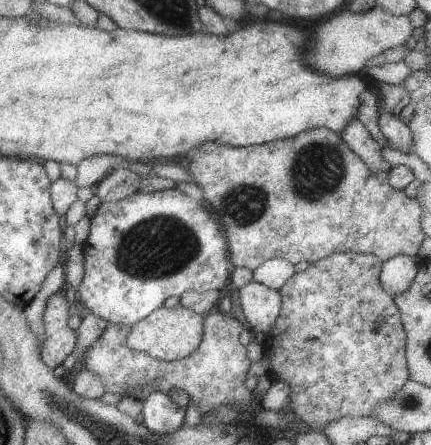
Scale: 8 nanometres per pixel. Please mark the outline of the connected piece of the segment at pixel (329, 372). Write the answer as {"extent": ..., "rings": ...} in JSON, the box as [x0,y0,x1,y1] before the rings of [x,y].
{"extent":[261,251,411,429],"rings":[[[335,251],[334,255],[329,255],[329,257],[325,257],[324,259],[321,259],[319,262],[311,262],[309,267],[305,269],[302,273],[295,273],[285,285],[283,285],[283,288],[280,290],[282,293],[282,299],[283,299],[283,306],[281,315],[279,315],[279,319],[275,321],[275,327],[267,333],[265,337],[261,339],[262,346],[263,346],[263,352],[267,353],[269,357],[271,357],[271,371],[273,371],[272,376],[270,379],[281,379],[281,381],[287,381],[287,383],[291,383],[291,410],[293,410],[309,427],[313,427],[313,429],[323,429],[323,427],[327,427],[329,423],[335,423],[335,421],[339,421],[339,419],[343,418],[359,418],[359,417],[371,417],[379,411],[379,407],[387,401],[387,399],[393,399],[393,395],[397,395],[401,389],[407,385],[407,383],[411,380],[410,375],[410,368],[408,367],[408,358],[407,358],[407,345],[408,345],[408,336],[407,336],[407,329],[405,328],[402,312],[399,310],[398,304],[395,302],[395,298],[393,295],[391,295],[390,292],[387,292],[385,288],[383,288],[381,278],[382,278],[382,266],[383,262],[381,259],[379,259],[378,256],[367,254],[367,253],[355,253],[355,251],[345,251],[342,253],[337,253]]]}

